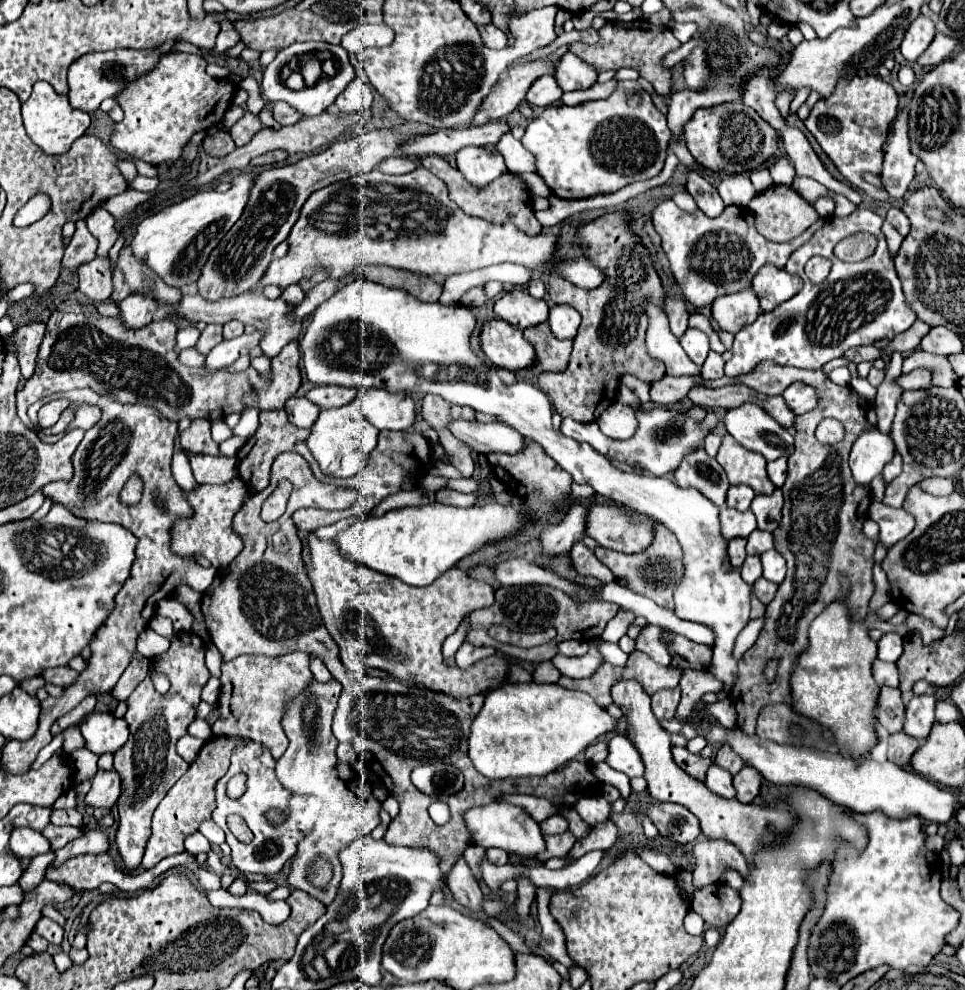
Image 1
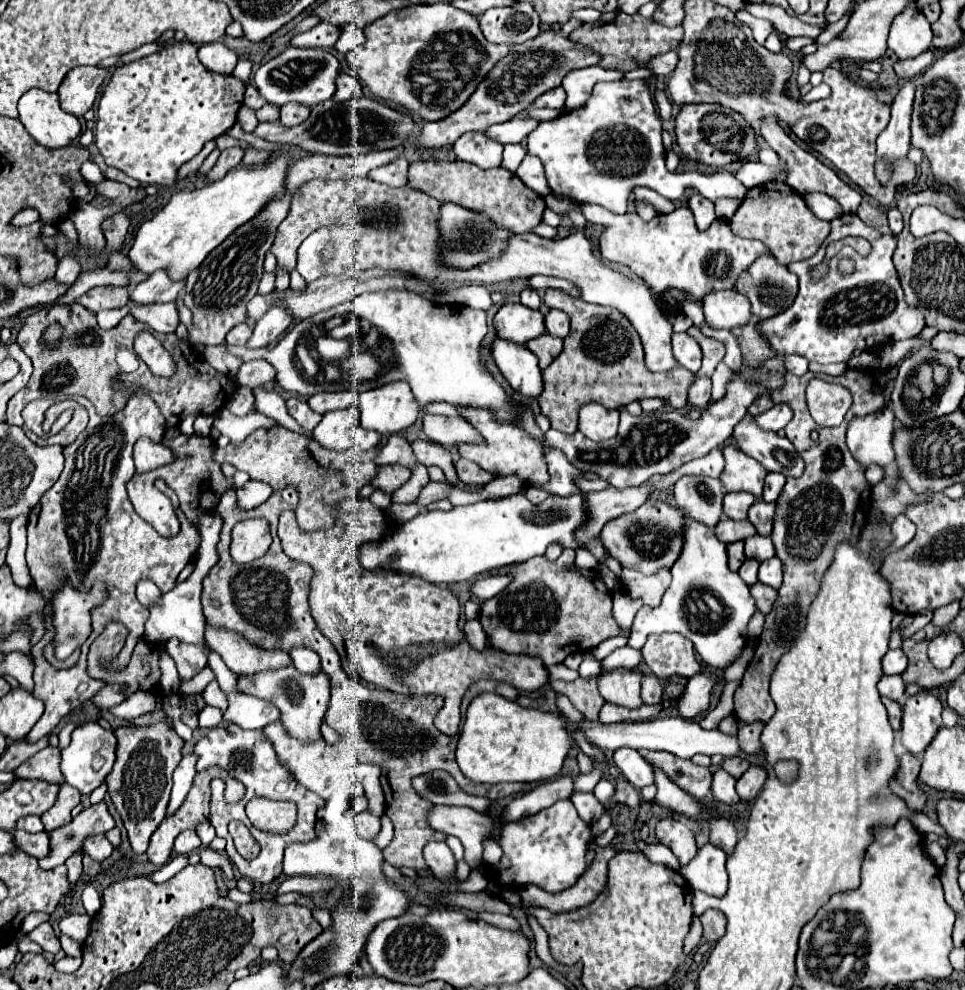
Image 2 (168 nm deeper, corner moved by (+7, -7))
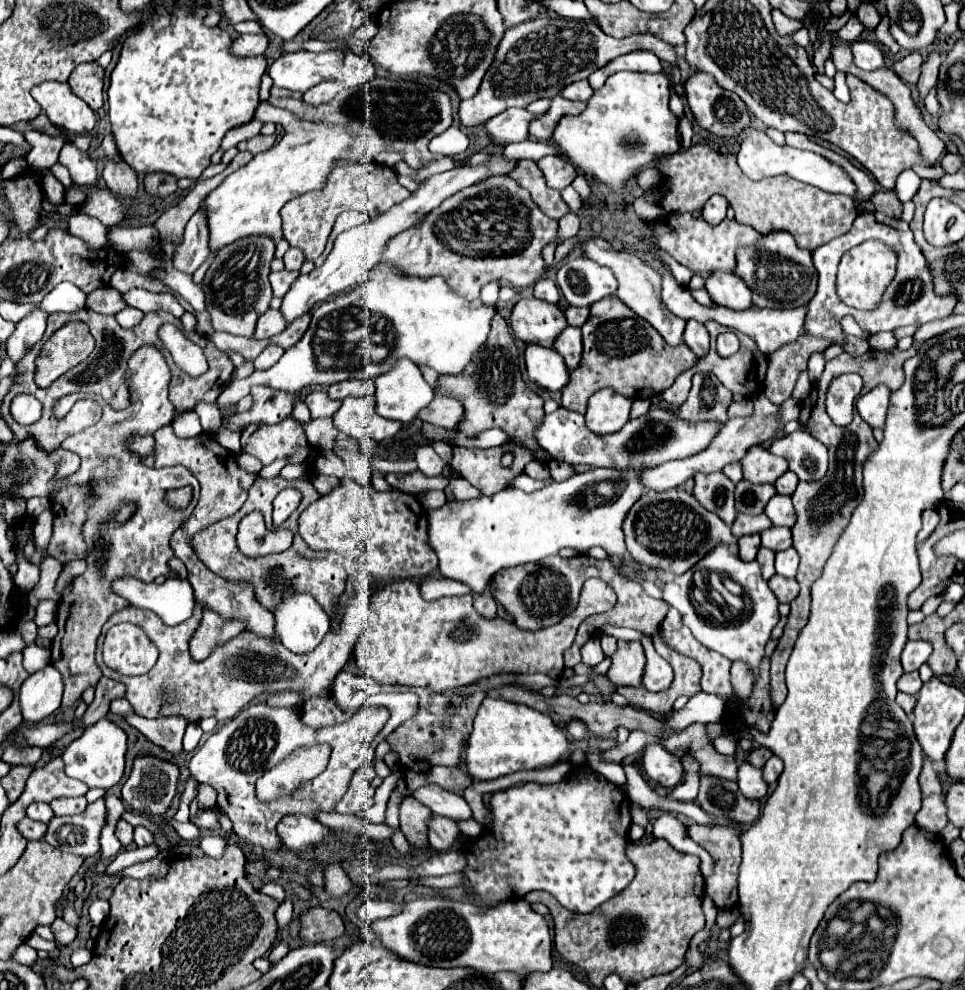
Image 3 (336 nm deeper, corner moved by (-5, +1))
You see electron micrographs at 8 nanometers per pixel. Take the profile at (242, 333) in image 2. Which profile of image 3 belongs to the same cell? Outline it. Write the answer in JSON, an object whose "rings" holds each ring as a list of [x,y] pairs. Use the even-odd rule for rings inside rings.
{"rings":[[[267,310],[265,314],[259,316],[257,326],[255,326],[255,338],[271,338],[279,332],[283,332],[287,326],[287,322],[283,320],[281,312],[277,310]]]}

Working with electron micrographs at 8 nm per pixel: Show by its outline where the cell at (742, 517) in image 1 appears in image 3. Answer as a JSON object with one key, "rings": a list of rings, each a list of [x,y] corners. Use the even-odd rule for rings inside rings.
{"rings":[[[739,514],[731,526],[733,530],[733,536],[735,538],[741,538],[741,536],[747,536],[747,534],[759,534],[763,530],[771,528],[771,520],[765,516],[765,514],[759,514],[759,516],[749,516],[749,514]]]}

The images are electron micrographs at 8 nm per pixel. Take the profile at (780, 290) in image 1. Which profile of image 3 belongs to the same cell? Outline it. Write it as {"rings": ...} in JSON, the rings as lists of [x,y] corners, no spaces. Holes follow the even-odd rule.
{"rings":[[[771,232],[759,244],[739,248],[735,272],[751,288],[753,304],[759,308],[787,310],[805,306],[817,288],[817,276],[811,264],[811,252],[797,248],[789,232]]]}

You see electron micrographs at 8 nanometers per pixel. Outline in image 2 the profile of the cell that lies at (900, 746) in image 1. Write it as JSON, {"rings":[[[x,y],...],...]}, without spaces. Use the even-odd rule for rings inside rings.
{"rings":[[[905,752],[899,758],[899,762],[901,762],[899,776],[891,782],[891,788],[907,802],[907,806],[913,812],[921,812],[925,808],[925,802],[927,802],[927,794],[917,784],[917,776],[919,776],[919,770],[921,770],[921,760],[915,758],[913,754]]]}

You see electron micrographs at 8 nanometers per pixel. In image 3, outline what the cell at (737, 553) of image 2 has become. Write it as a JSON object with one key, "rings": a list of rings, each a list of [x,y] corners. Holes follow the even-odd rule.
{"rings":[[[751,534],[751,536],[741,536],[739,538],[739,556],[741,556],[741,560],[755,560],[755,556],[757,556],[757,550],[759,550],[759,546],[761,546],[761,538],[759,538],[759,534]]]}

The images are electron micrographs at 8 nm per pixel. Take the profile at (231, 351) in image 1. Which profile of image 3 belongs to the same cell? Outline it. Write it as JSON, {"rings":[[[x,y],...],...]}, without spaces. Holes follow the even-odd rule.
{"rings":[[[493,154],[489,162],[481,164],[481,166],[457,166],[449,172],[443,172],[443,174],[435,174],[431,178],[425,180],[425,184],[411,194],[411,198],[403,200],[401,204],[393,206],[389,212],[381,214],[377,220],[367,220],[365,224],[357,226],[357,228],[351,228],[343,234],[339,234],[333,242],[333,250],[329,252],[325,264],[321,268],[315,268],[311,274],[307,276],[299,276],[293,286],[289,288],[289,292],[283,296],[283,304],[279,308],[279,312],[283,314],[283,318],[287,322],[293,322],[297,320],[299,316],[311,312],[315,306],[319,306],[321,302],[325,302],[329,296],[335,296],[335,294],[341,294],[345,288],[353,286],[353,284],[359,284],[365,274],[381,260],[381,252],[387,244],[387,240],[407,228],[411,228],[421,216],[429,214],[433,208],[437,208],[445,198],[453,196],[455,192],[467,188],[467,186],[473,186],[477,182],[481,182],[483,178],[491,176],[491,174],[507,174],[511,168],[515,166],[515,160],[505,160],[499,154]]]}

